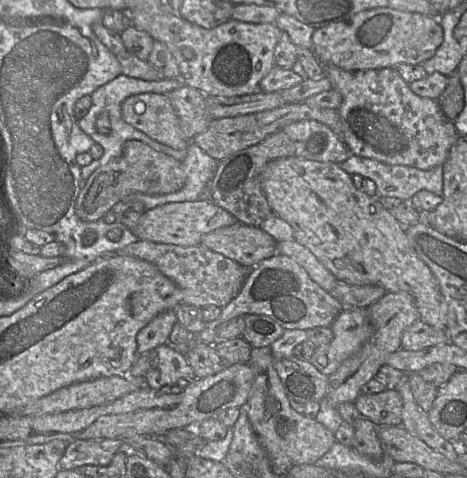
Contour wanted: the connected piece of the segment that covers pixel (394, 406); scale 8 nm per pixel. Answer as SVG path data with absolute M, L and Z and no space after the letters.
M395 389L376 394L360 394L354 402L359 414L377 427L401 426L403 401Z

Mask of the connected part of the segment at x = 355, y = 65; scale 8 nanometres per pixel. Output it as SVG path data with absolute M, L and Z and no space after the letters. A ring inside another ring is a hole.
M382 7L363 10L339 23L315 29L312 50L321 63L330 63L346 71L394 68L399 64L417 65L431 59L443 37L439 18Z

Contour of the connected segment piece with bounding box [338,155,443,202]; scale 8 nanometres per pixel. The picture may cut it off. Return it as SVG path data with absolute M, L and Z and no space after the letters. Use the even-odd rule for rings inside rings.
M355 155L338 164L350 175L360 175L376 185L377 197L397 198L409 202L419 191L426 190L443 195L442 166L429 170L401 165L389 165L374 159Z

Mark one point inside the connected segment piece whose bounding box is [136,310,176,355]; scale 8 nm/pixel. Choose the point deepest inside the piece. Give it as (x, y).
(155, 333)

